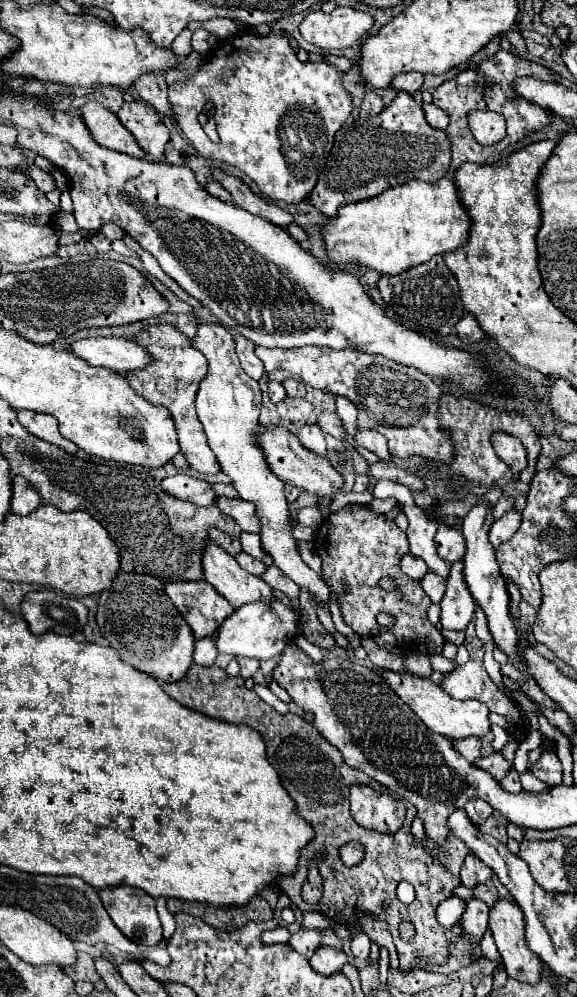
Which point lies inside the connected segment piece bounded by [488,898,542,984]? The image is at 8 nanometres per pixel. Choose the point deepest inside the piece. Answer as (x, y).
(505, 922)

